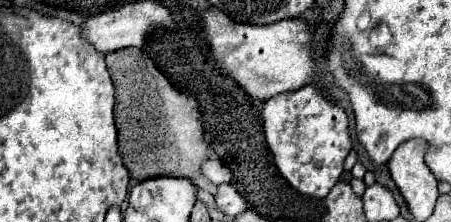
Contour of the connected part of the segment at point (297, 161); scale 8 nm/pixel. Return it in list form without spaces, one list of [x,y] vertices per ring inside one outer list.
[[[304,86],[270,98],[262,108],[262,118],[266,142],[278,172],[298,192],[312,198],[326,198],[340,180],[344,158],[352,148],[346,112],[328,100],[318,88]]]

